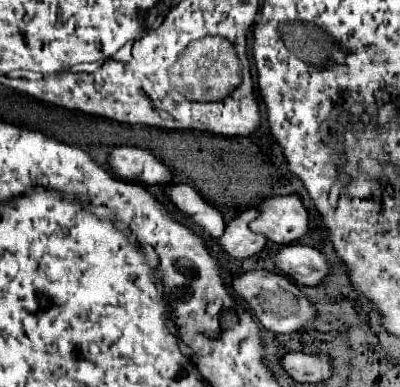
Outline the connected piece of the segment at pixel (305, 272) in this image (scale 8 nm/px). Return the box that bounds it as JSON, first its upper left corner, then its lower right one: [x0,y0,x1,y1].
[274,244,328,286]

